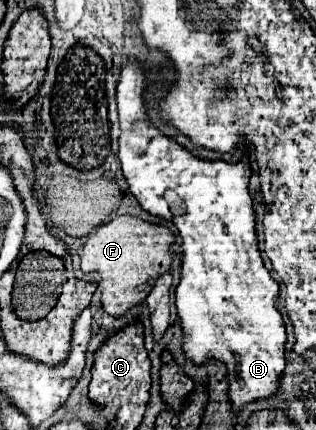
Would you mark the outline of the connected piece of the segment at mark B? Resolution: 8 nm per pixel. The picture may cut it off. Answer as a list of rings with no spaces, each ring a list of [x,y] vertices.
[[[128,58],[120,74],[120,84],[116,94],[118,116],[120,116],[120,140],[118,140],[120,168],[128,182],[130,192],[136,196],[140,206],[152,216],[170,220],[180,230],[184,264],[182,264],[182,280],[176,288],[176,306],[178,306],[178,320],[184,332],[182,352],[194,366],[202,366],[208,360],[220,360],[226,366],[228,398],[232,410],[238,414],[248,402],[274,396],[278,392],[280,378],[286,368],[284,360],[286,330],[284,330],[284,320],[276,310],[278,282],[264,268],[254,230],[256,218],[254,218],[252,198],[248,194],[248,180],[252,172],[246,158],[238,164],[228,164],[222,160],[216,162],[200,160],[174,140],[160,134],[152,126],[144,110],[144,100],[142,100],[144,86],[146,86],[144,68],[134,58]]]

